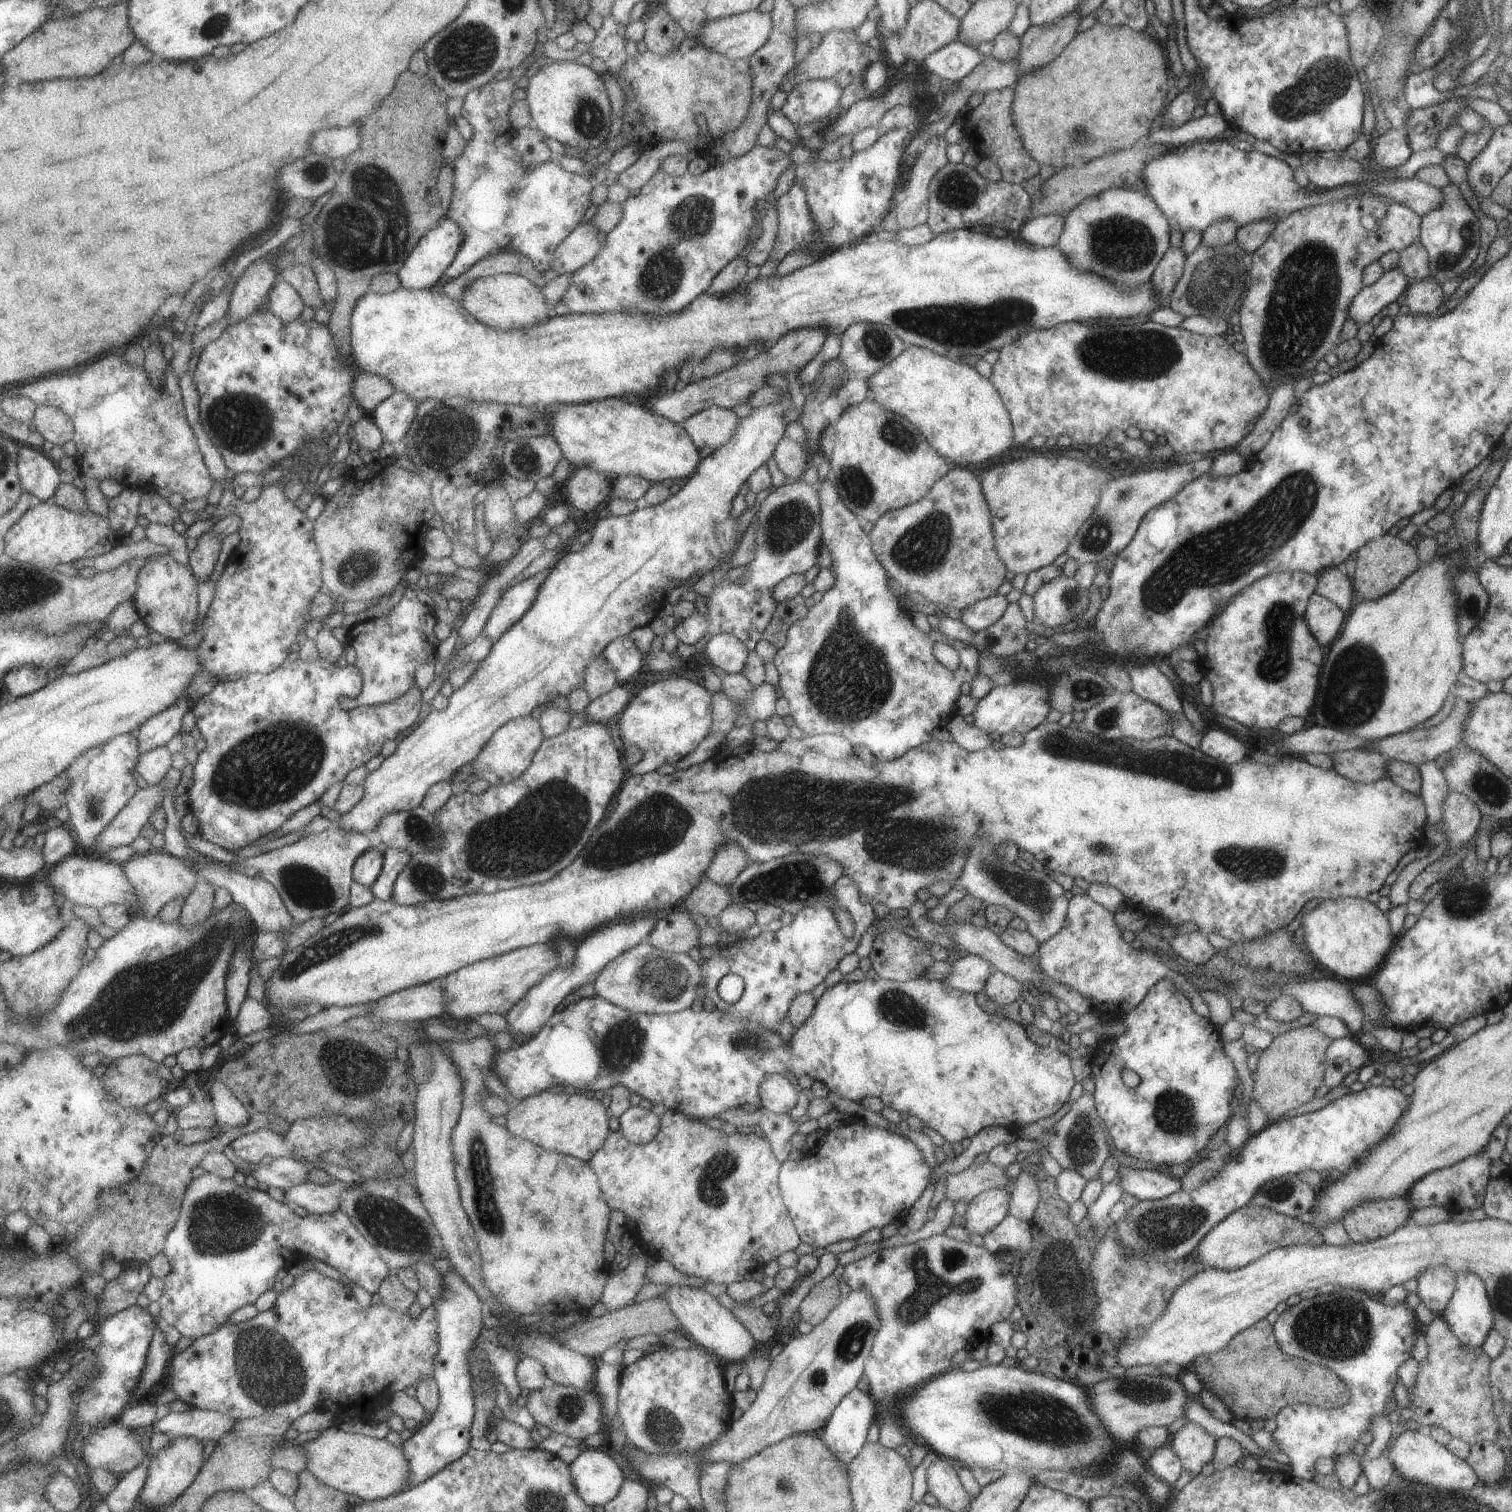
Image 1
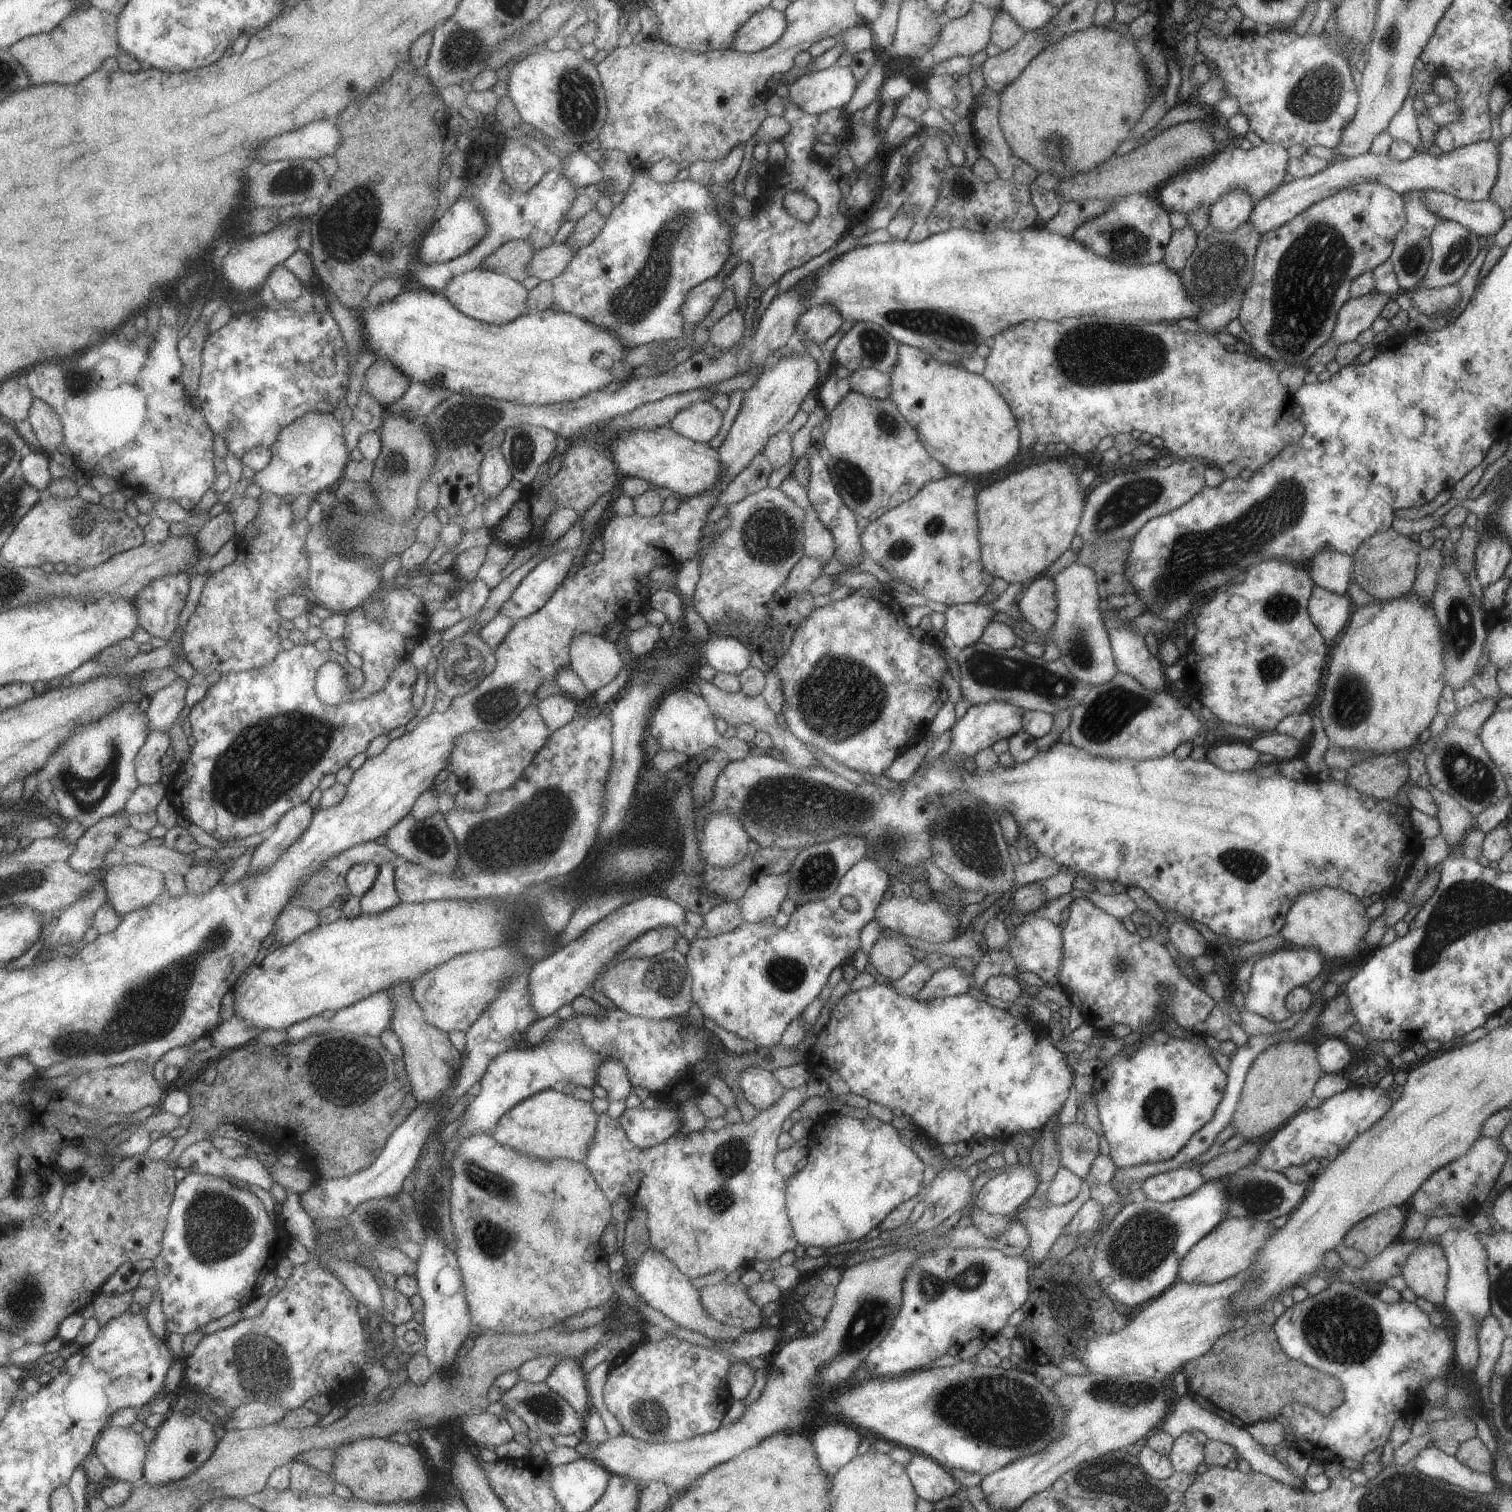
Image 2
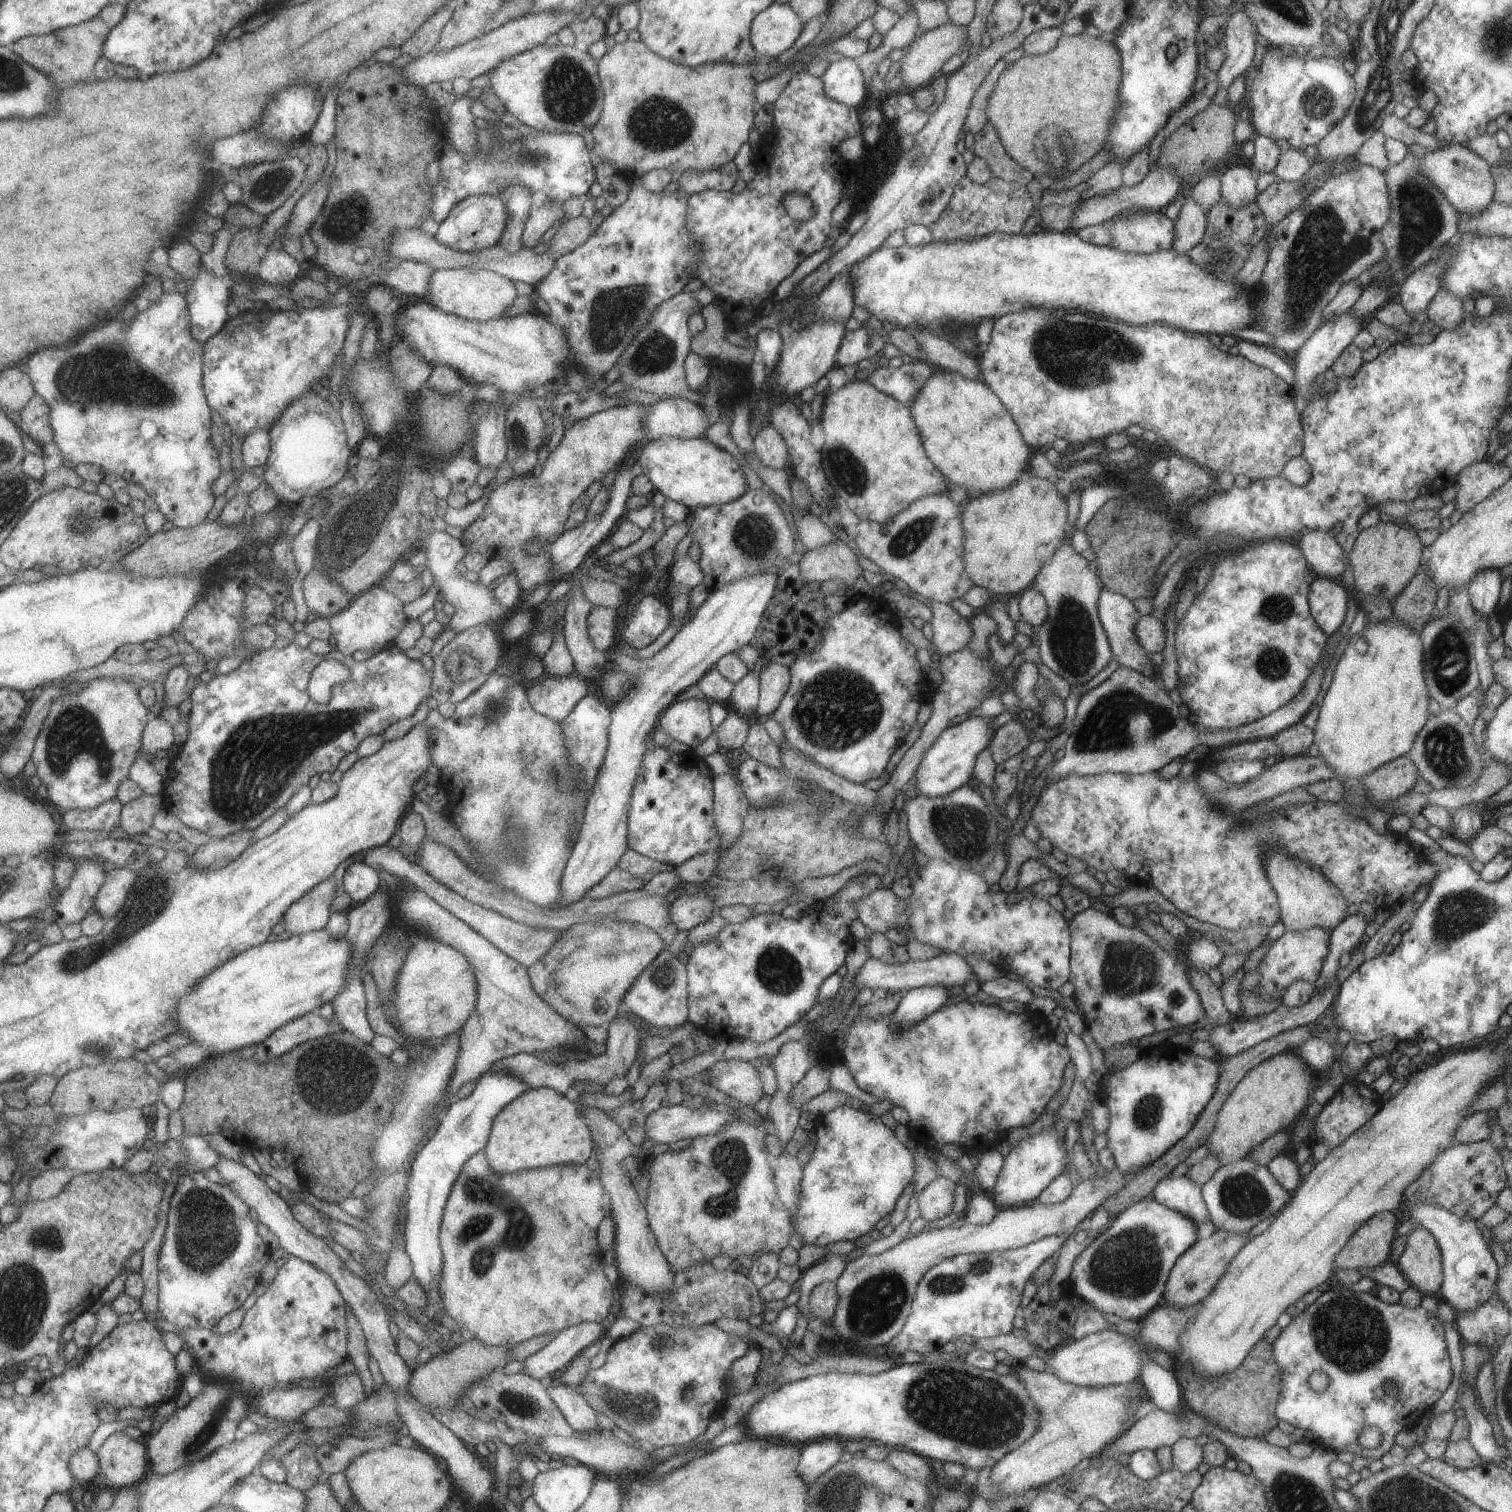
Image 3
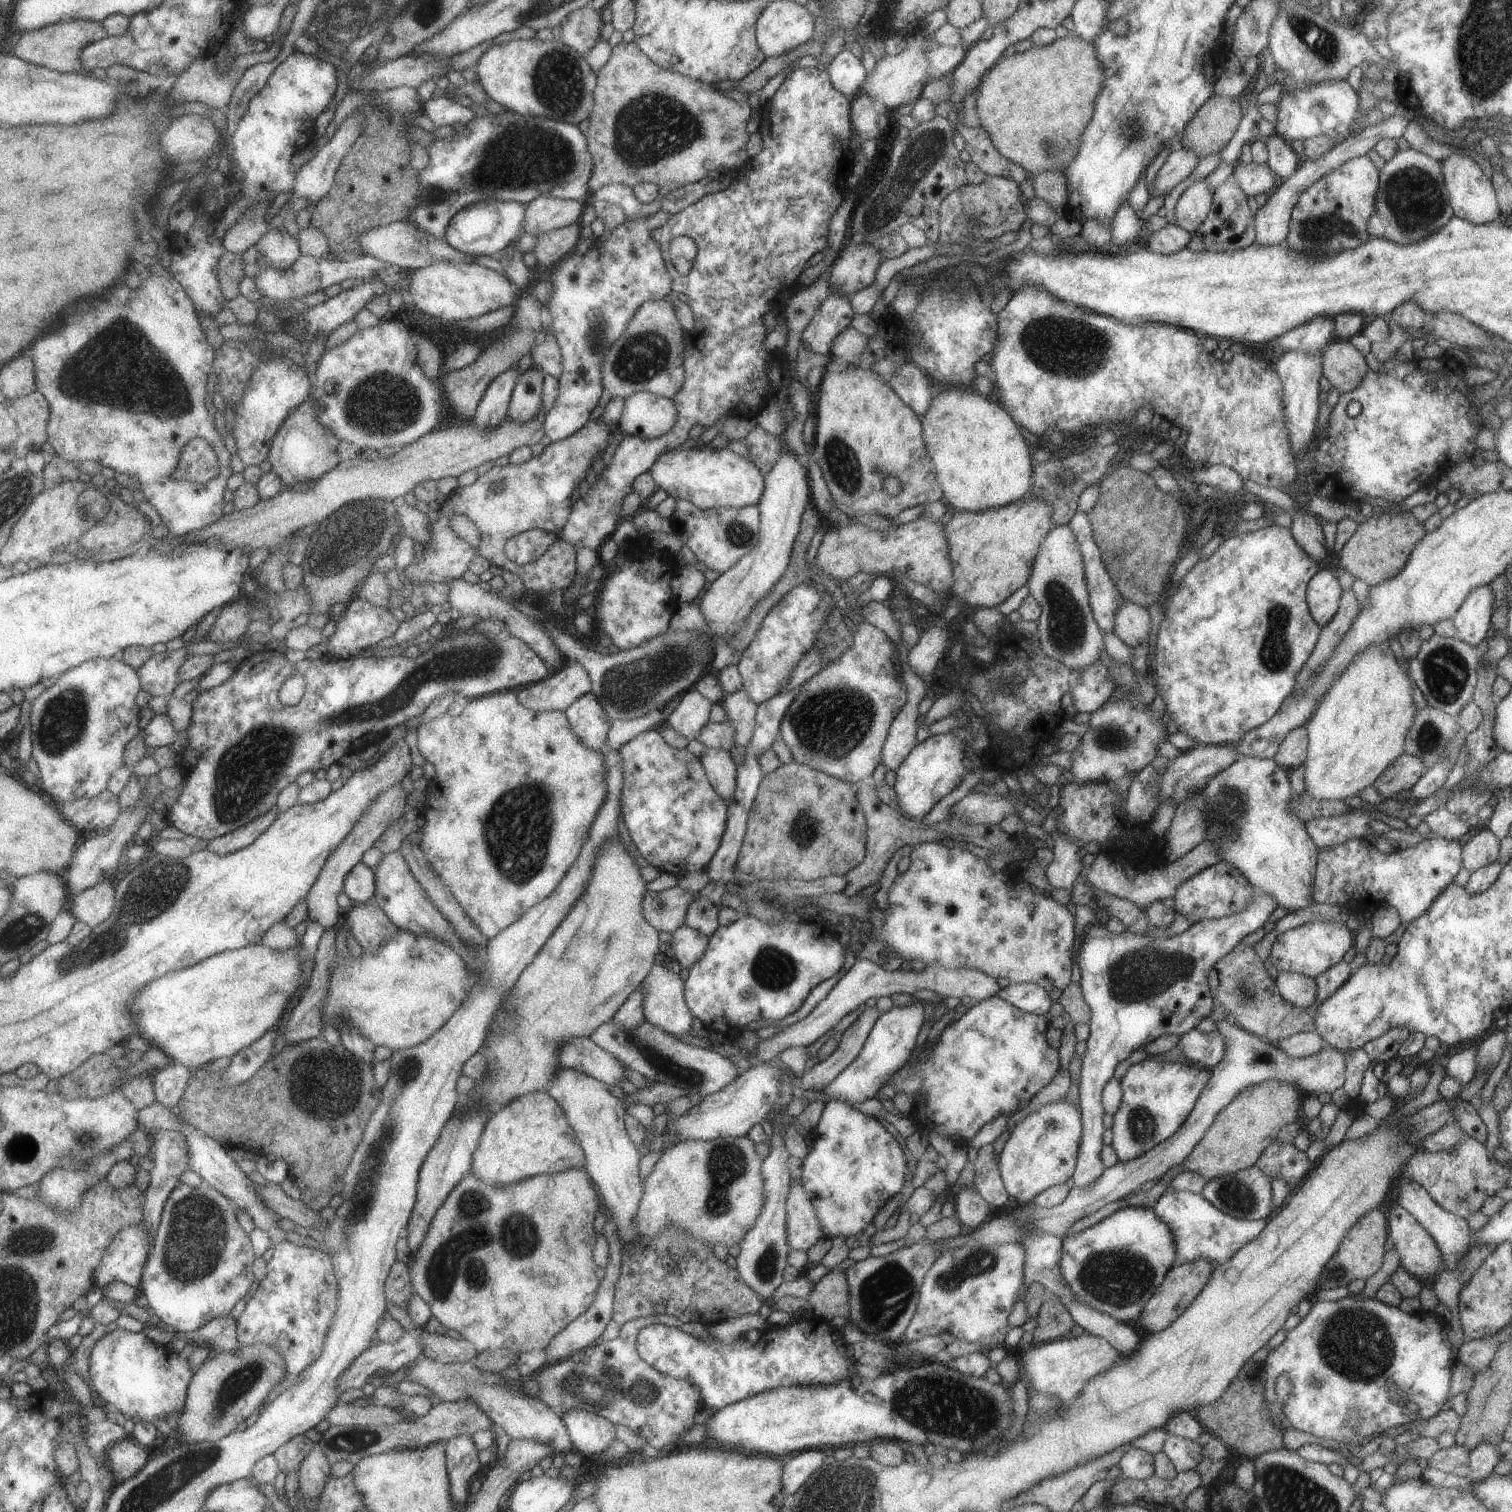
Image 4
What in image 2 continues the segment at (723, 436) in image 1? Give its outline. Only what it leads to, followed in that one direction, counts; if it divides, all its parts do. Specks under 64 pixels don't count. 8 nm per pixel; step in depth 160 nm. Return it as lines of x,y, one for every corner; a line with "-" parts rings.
709,401
694,402
676,412
667,426
696,443
706,444
719,432
722,415

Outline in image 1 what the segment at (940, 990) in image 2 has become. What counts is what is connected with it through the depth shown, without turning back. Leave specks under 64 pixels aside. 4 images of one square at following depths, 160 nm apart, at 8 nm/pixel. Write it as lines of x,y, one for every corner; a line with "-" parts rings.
963,954
951,963
943,982
951,990
975,994
984,989
987,976
995,972
987,960
973,954

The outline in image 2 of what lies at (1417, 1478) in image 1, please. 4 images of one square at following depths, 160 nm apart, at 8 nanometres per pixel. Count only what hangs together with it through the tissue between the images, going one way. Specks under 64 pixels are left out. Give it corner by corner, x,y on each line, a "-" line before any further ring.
1433,1444
1425,1445
1416,1452
1411,1462
1416,1471
1437,1480
1479,1494
1498,1491
1498,1484
1492,1474
1478,1473
1467,1468
1455,1455
1441,1452

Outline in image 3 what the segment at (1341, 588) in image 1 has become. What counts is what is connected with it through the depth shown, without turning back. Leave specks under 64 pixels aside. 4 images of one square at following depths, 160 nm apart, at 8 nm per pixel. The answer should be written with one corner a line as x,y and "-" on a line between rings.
1307,531
1299,537
1296,545
1315,577
1335,578
1345,570
1347,554
1331,533

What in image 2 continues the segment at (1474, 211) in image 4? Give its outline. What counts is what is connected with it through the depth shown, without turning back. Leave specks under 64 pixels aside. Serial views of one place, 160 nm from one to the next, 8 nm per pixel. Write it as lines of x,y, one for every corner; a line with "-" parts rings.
1491,138
1456,148
1451,152
1442,152
1439,156
1427,153
1414,154
1403,162
1391,160
1387,155
1374,155
1371,152
1356,157
1336,157
1321,172
1279,185
1271,194
1252,206
1248,222
1261,236
1268,230
1283,226
1317,201
1322,201
1341,189
1361,183
1379,183
1402,196
1408,191
1437,189
1466,201
1484,201
1495,182
1499,159
1498,144

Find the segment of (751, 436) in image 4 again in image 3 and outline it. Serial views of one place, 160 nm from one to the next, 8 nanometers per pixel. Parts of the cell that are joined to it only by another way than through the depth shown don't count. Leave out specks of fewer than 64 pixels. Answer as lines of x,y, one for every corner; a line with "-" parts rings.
770,424
753,437
755,456
770,469
789,469
787,445
783,437

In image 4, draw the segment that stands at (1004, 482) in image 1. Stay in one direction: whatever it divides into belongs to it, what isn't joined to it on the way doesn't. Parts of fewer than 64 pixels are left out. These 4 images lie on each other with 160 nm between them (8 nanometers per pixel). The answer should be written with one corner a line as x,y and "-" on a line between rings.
1028,493
1003,508
985,512
950,512
943,528
953,576
948,595
959,598
963,608
995,608
1026,585
1040,541
1053,528
1051,506

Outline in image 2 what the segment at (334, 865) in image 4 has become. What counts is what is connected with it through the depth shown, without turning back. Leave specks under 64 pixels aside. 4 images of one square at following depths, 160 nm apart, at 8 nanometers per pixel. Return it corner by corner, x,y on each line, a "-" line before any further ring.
289,903
279,915
274,931
275,942
286,945
320,925
320,913

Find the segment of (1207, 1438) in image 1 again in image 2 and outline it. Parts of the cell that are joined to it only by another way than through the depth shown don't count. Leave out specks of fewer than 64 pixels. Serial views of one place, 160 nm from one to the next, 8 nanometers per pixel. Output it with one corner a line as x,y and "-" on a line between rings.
1185,1431
1172,1440
1168,1457
1175,1472
1195,1474
1196,1468
1204,1462
1204,1445

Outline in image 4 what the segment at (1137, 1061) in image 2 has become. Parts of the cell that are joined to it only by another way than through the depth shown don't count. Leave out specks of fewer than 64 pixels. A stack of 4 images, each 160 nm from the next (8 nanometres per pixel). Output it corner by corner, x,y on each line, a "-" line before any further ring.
1148,1056
1131,1065
1119,1081
1122,1098
1117,1112
1113,1114
1111,1128
1113,1139
1110,1146
1118,1162
1134,1160
1172,1136
1192,1112
1208,1081
1209,1070
1187,1063
1179,1064
1178,1061
1160,1062

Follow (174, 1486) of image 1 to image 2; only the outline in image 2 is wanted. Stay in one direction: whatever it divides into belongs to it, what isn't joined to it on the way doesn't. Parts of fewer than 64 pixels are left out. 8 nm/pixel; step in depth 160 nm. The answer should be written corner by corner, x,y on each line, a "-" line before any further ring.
173,1410
157,1428
158,1432
149,1444
144,1482
155,1486
167,1486
198,1471
211,1458
219,1440
213,1426
201,1418
201,1412
177,1412

